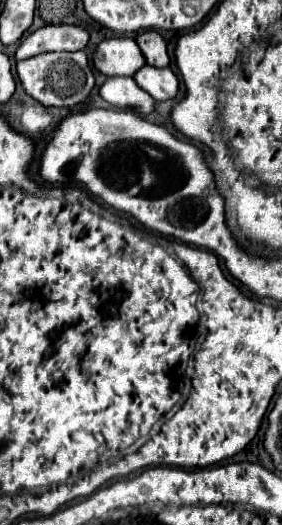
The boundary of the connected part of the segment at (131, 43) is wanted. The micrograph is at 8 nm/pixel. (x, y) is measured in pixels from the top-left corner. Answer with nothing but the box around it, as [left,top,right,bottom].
[93,38,145,76]

